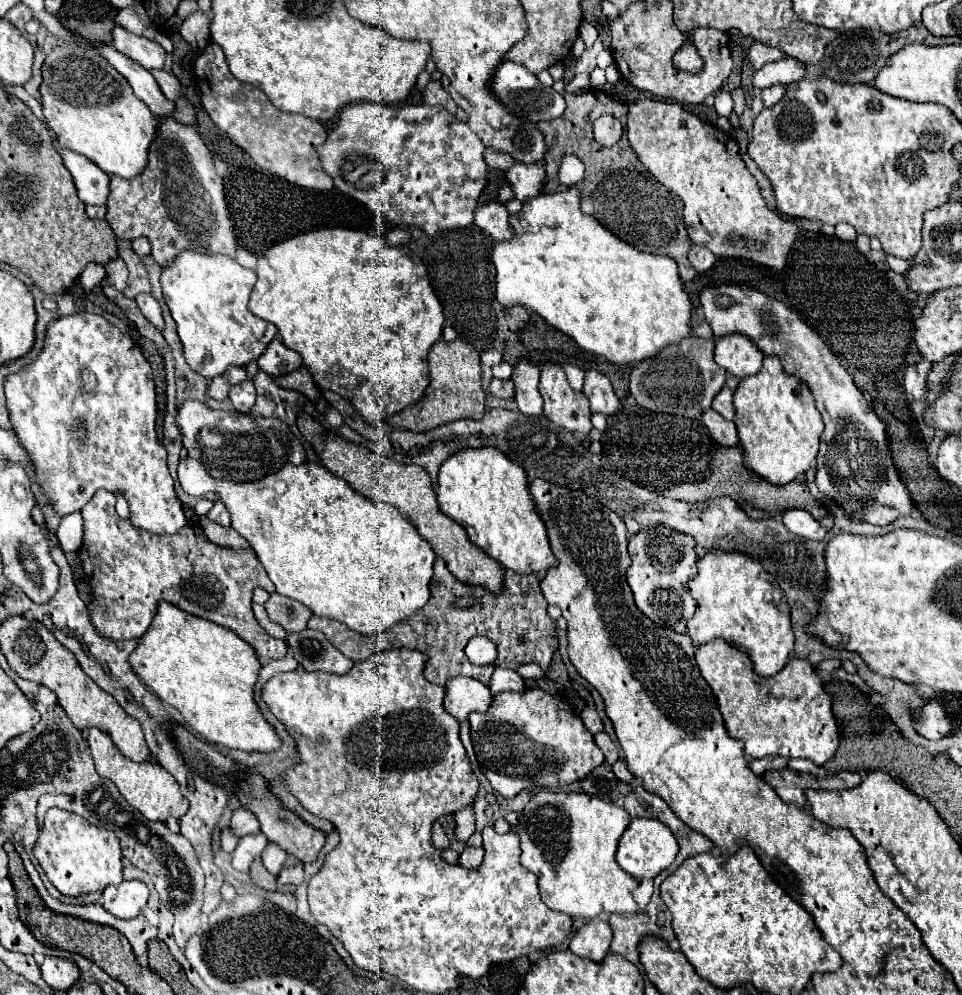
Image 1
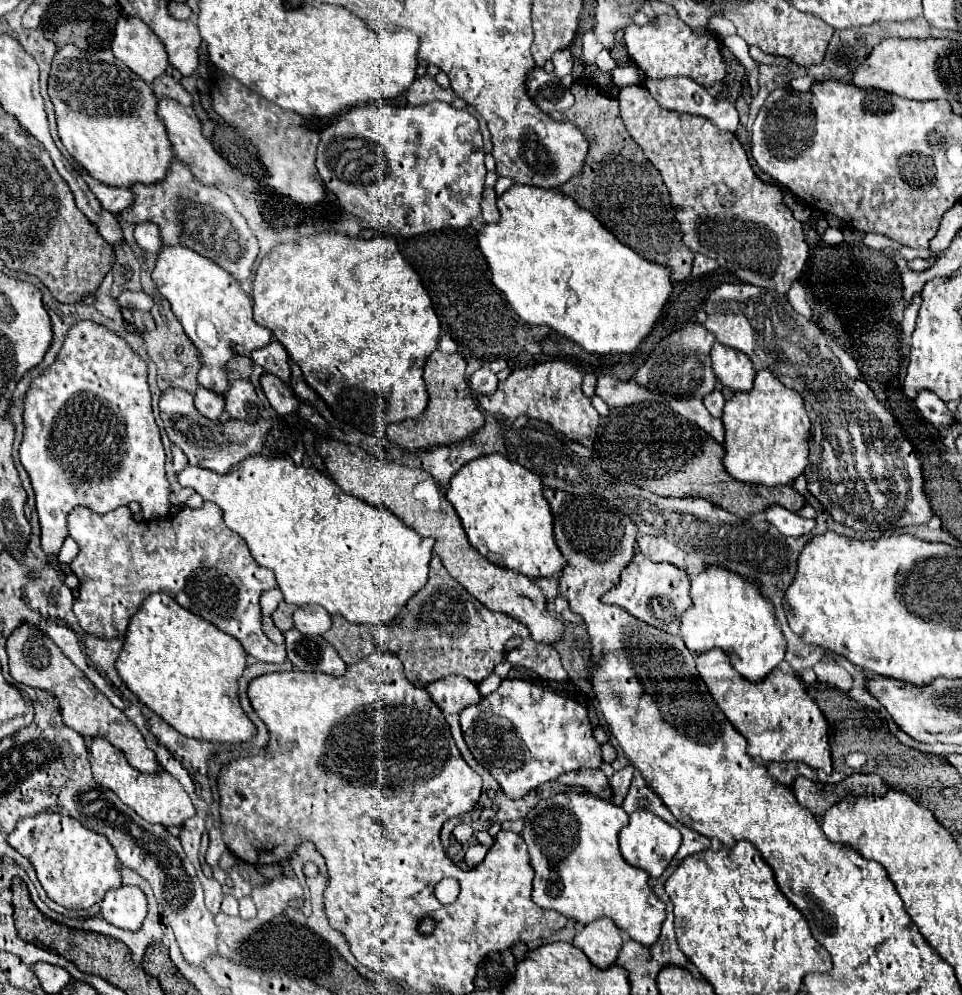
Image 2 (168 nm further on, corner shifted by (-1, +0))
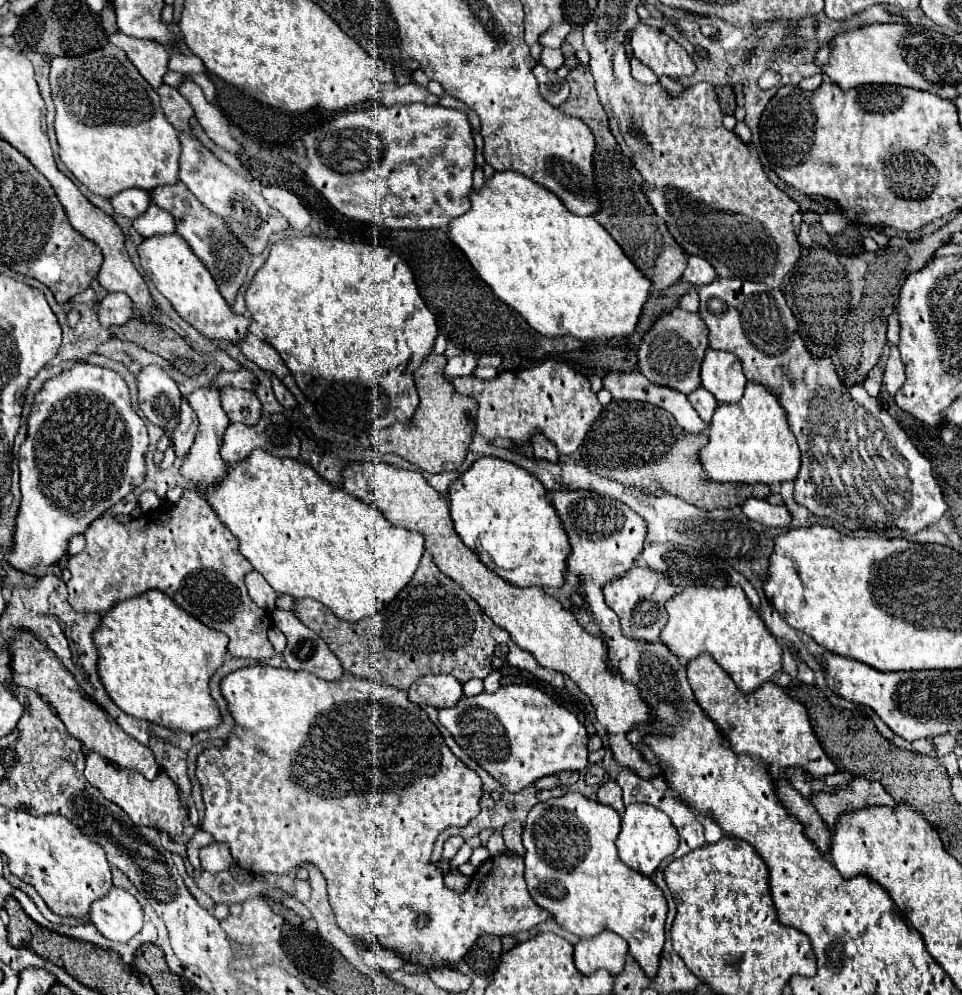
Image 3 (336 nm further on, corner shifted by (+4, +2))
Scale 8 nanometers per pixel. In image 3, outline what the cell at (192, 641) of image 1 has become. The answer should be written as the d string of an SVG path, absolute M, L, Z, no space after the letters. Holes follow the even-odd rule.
M149 590L141 596L119 602L103 616L101 626L95 632L95 646L99 650L97 670L107 694L127 714L169 730L195 734L201 730L217 728L221 724L221 712L217 702L211 698L209 680L223 666L227 644L229 638L225 634L197 622L197 618L183 612L165 592Z

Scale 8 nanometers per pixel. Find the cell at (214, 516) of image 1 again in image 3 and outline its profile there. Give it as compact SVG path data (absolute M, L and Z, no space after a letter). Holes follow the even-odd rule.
M187 488L173 508L167 512L151 512L141 514L132 522L121 524L113 518L113 514L103 514L85 530L85 550L77 556L71 556L67 568L71 572L69 588L69 604L79 614L107 614L117 602L139 596L147 590L161 590L167 596L175 598L179 590L179 606L201 620L205 626L221 630L229 636L229 652L239 658L267 660L275 654L271 642L267 642L267 628L271 626L271 618L265 610L255 606L255 602L247 594L245 576L253 572L249 560L245 560L239 552L237 538L229 532L225 524L213 514L211 506L197 494L193 488Z

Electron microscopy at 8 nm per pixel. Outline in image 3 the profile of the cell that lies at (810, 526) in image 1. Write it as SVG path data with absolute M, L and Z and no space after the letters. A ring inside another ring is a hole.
M749 498L743 502L743 514L759 524L773 526L773 528L785 528L791 524L793 516L785 506L773 506L767 500Z

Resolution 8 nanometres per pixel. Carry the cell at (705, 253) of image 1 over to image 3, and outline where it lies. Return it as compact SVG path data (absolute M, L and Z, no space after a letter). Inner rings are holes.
M689 256L689 262L687 262L687 268L683 272L683 280L695 284L695 286L703 286L703 284L709 284L717 278L713 266L699 258L699 256Z

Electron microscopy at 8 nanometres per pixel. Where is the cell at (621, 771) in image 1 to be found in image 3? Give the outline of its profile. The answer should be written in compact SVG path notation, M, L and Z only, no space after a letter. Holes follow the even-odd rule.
M607 780L605 784L599 786L599 790L597 790L597 800L599 800L601 804L613 806L619 814L623 814L623 810L625 810L623 800L621 800L621 788L617 786L615 780Z

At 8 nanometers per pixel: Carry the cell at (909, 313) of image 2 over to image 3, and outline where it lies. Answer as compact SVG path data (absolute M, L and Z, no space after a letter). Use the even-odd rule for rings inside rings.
M891 346L891 352L885 364L885 374L883 374L883 388L893 396L899 390L903 380L905 380L905 374L903 374L903 362L899 358L899 350L897 346Z

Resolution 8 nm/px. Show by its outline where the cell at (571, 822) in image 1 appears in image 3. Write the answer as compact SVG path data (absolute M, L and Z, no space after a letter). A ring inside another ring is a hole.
M569 792L547 802L539 802L531 808L527 822L523 826L523 846L525 846L525 882L533 900L549 910L553 918L569 932L579 938L591 938L603 928L613 930L629 944L629 954L639 962L647 976L657 974L659 954L665 944L665 918L667 902L663 892L643 874L631 870L621 862L615 840L619 834L621 818L605 804L599 804L579 792Z

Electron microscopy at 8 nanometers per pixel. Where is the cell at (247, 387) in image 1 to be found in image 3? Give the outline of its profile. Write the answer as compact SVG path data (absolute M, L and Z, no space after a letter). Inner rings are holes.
M225 386L221 390L221 406L231 422L255 426L261 418L261 402L255 396L255 392Z

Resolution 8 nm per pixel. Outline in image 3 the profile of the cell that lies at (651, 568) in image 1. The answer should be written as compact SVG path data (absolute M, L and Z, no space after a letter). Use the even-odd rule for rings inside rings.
M635 566L621 580L607 584L603 588L605 602L619 616L623 634L635 640L649 640L649 642L659 640L661 630L669 618L665 614L665 602L675 592L677 588L673 586L673 582L669 582L669 578L665 578L665 574L657 574L655 570L649 570L647 566Z

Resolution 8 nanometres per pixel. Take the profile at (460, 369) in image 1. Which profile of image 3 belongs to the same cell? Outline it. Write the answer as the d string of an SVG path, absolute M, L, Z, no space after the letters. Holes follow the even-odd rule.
M431 352L429 358L415 370L415 386L419 392L419 406L413 418L407 424L395 424L393 432L397 438L391 438L391 428L377 430L371 434L371 444L381 454L399 454L401 458L417 464L421 470L429 474L455 470L465 460L467 448L475 434L475 416L477 402L471 396L459 394L453 384L445 378L443 368L447 358L443 354Z

